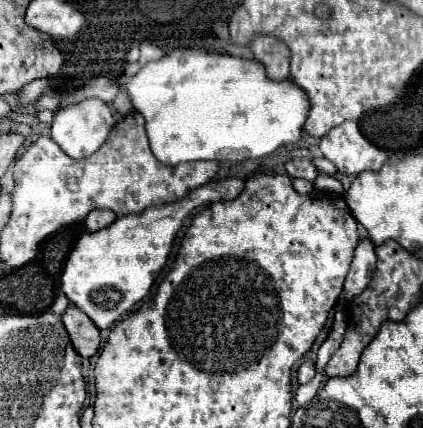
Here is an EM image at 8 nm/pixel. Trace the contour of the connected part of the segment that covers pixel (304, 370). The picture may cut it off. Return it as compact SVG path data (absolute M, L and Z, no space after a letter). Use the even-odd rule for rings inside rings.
M305 361L299 367L299 383L309 383L315 377L315 363L313 361Z

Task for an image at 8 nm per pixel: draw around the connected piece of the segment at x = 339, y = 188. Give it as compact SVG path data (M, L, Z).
M319 175L317 179L315 179L315 187L319 189L319 191L331 191L331 193L343 193L345 189L343 189L343 185L339 183L339 179L335 179L335 177L331 177L331 175Z

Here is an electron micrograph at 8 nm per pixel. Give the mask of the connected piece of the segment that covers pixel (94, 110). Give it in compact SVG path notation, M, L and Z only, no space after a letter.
M85 99L77 105L69 105L65 109L59 109L55 113L53 125L51 125L51 139L73 159L85 159L89 155L93 155L107 139L111 127L115 125L113 113L107 107L107 103L103 103L101 99Z

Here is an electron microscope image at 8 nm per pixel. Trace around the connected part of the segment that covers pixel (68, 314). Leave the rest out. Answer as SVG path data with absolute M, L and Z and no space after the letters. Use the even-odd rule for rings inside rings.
M69 305L67 311L63 313L63 325L71 337L75 351L81 357L89 359L99 351L99 345L101 345L99 329L95 329L93 321L81 309L75 309L75 305Z

